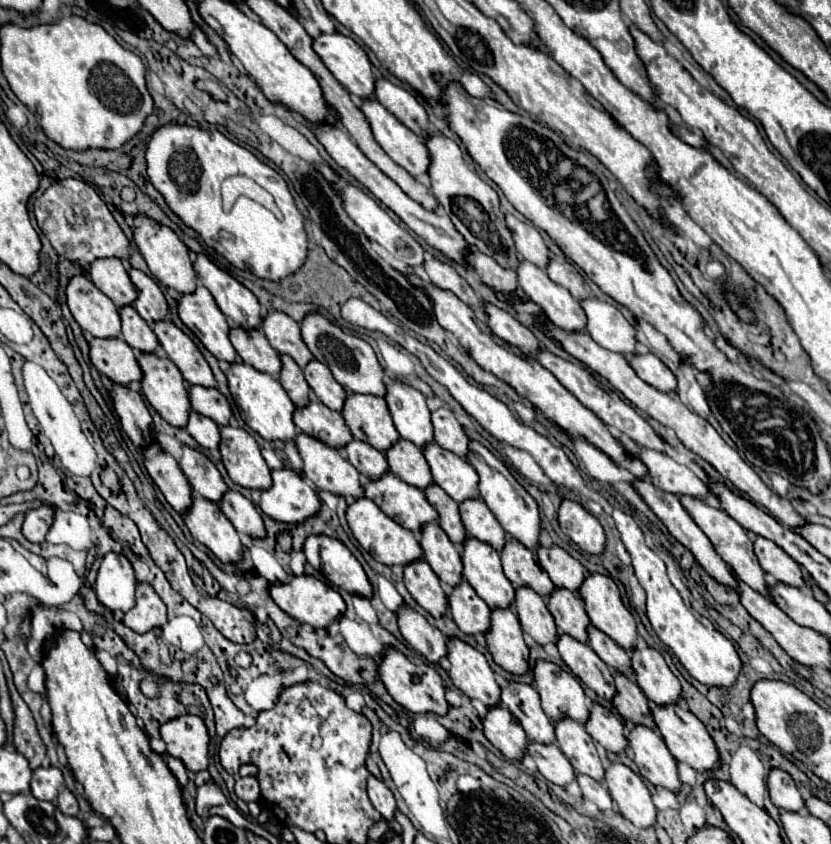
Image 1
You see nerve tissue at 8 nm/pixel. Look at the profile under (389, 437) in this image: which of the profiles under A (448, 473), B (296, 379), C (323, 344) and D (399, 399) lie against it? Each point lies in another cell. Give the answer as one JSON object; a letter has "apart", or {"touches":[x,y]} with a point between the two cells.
{"A":"apart","B":"apart","C":{"touches":[366,394]},"D":{"touches":[392,418]}}

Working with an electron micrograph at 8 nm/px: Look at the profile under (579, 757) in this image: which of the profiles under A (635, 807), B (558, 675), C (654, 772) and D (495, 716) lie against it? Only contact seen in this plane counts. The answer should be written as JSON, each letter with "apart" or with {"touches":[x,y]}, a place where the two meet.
{"A":{"touches":[604,774]},"B":{"touches":[569,719]},"C":"apart","D":"apart"}

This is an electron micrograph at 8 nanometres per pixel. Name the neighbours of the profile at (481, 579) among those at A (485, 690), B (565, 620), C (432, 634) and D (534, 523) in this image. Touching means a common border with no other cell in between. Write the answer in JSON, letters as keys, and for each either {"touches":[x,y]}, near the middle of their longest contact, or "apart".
{"A":"apart","B":"apart","C":"apart","D":"apart"}

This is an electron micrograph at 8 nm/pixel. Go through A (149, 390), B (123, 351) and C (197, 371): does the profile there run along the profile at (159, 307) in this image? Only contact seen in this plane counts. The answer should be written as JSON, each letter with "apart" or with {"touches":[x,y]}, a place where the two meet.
{"A":"apart","B":"apart","C":{"touches":[160,320]}}

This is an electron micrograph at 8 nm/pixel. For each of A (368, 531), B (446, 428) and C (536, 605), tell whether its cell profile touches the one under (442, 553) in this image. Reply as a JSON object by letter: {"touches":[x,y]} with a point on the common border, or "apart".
{"A":{"touches":[421,546]},"B":"apart","C":"apart"}

